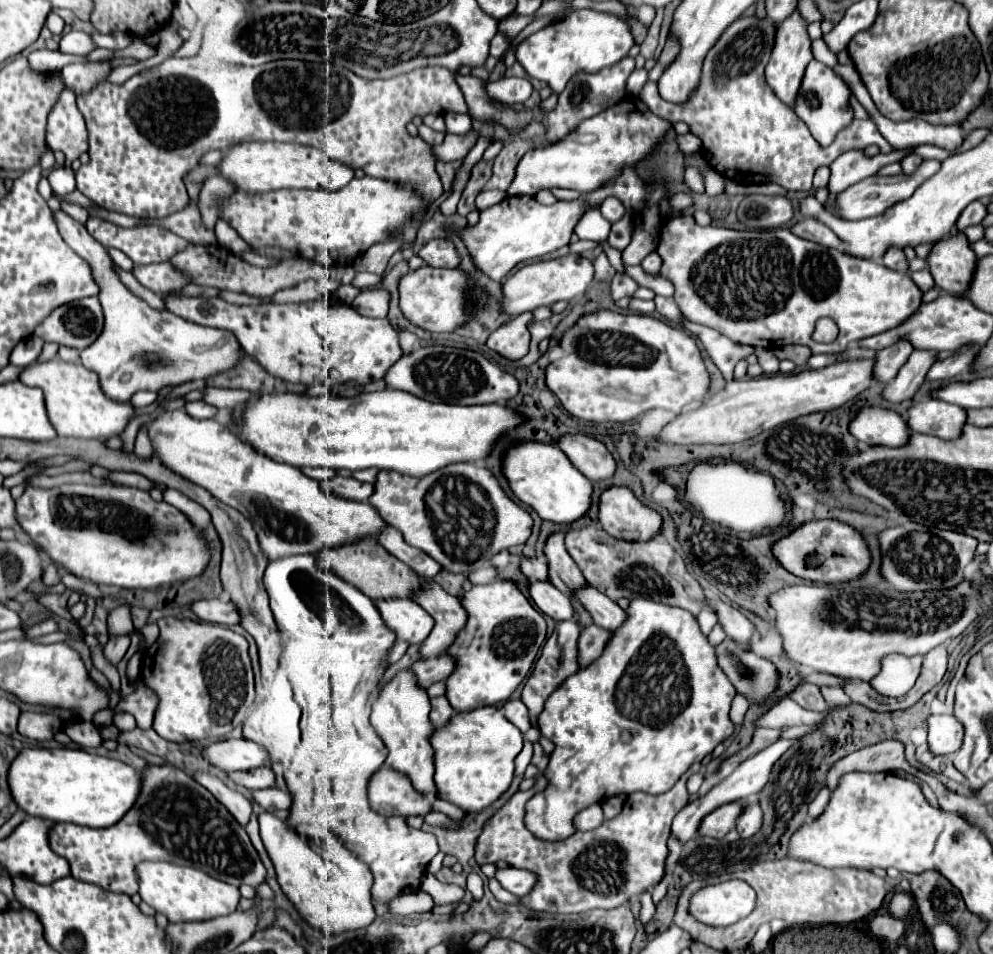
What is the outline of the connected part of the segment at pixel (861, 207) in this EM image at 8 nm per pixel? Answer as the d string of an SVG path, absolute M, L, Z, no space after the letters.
M925 159L915 173L911 175L905 175L905 173L899 173L899 175L893 175L893 177L883 177L883 175L875 175L875 177L867 177L859 183L855 183L853 187L845 189L843 193L837 195L835 199L835 209L837 209L837 215L841 219L867 219L867 217L875 217L875 215L881 215L885 211L885 207L889 205L895 205L903 199L909 199L913 195L913 191L925 181L929 179L931 175L935 175L941 167L941 161L937 159Z

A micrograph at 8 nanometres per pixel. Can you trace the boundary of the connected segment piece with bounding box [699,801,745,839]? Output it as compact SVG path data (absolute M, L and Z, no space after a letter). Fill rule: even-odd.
M733 801L733 803L727 803L727 805L711 811L699 825L699 835L723 839L731 829L735 829L735 821L737 821L739 813L743 811L743 805L745 805L743 801Z

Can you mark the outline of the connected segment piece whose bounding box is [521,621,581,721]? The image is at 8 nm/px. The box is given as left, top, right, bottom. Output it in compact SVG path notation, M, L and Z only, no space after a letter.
M557 621L555 629L551 633L551 637L547 639L543 653L539 657L539 661L535 663L533 673L529 675L525 687L521 693L521 701L526 705L529 712L529 719L535 721L543 709L545 699L575 671L579 671L579 663L577 663L577 639L579 639L579 625L575 621Z

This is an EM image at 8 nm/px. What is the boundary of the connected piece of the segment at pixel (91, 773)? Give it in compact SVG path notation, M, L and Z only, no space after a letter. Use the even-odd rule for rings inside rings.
M23 749L11 763L11 795L31 817L67 821L85 827L111 827L135 803L141 789L141 775L121 761L91 755L81 749Z

